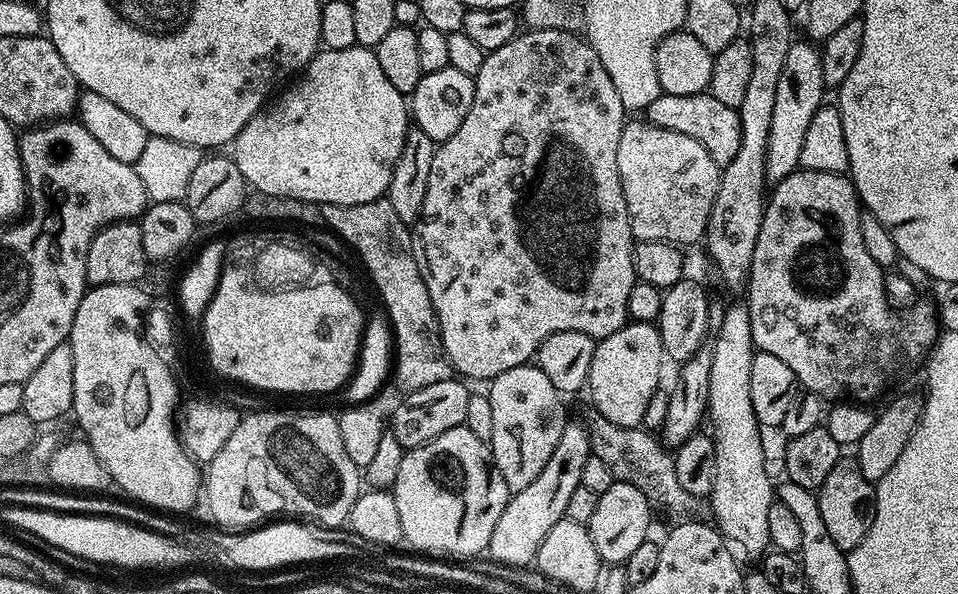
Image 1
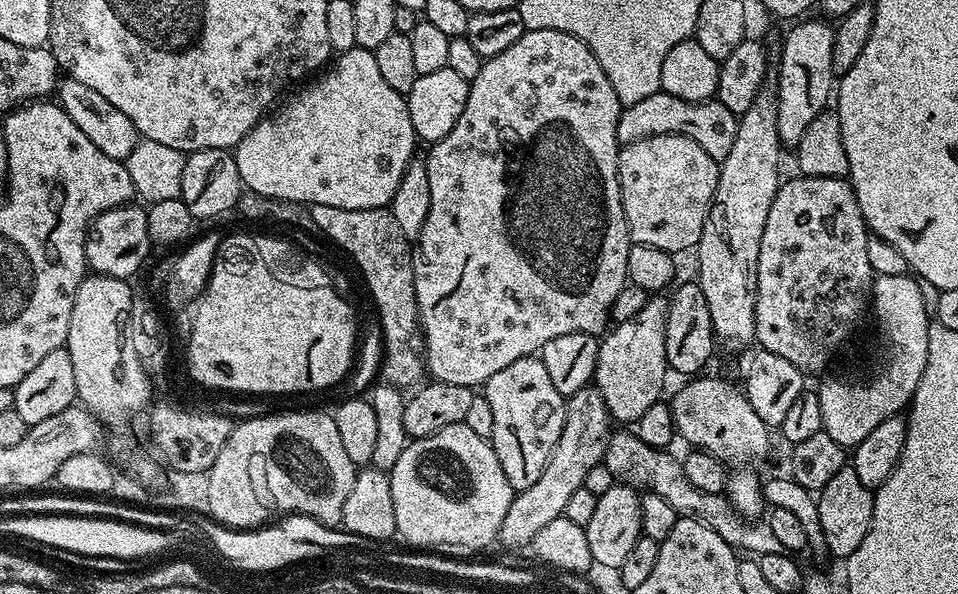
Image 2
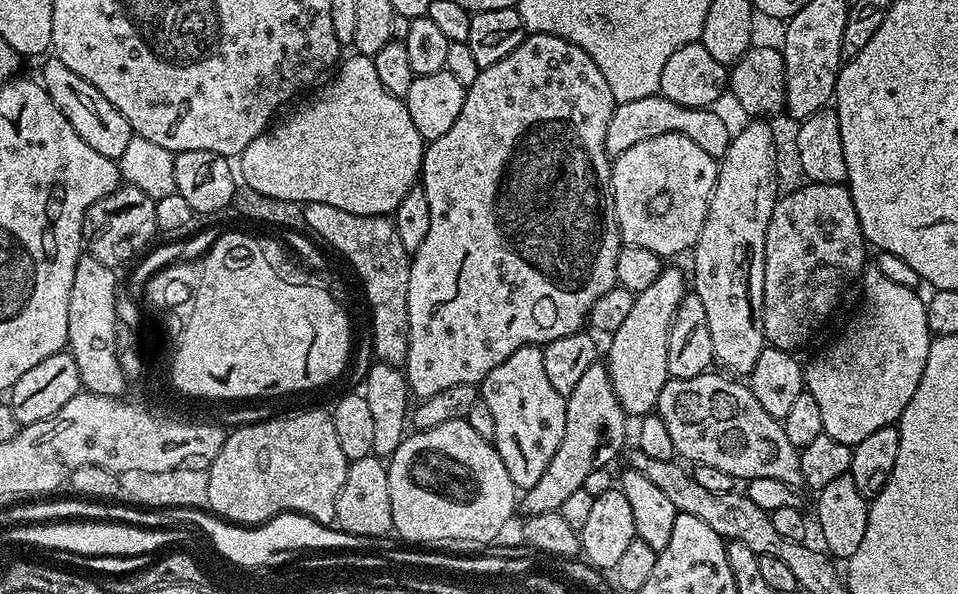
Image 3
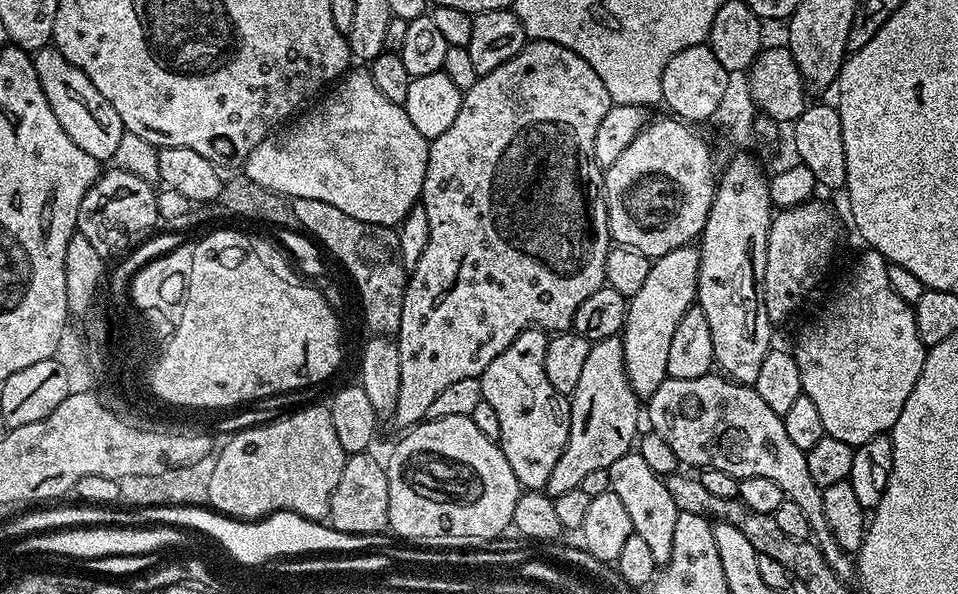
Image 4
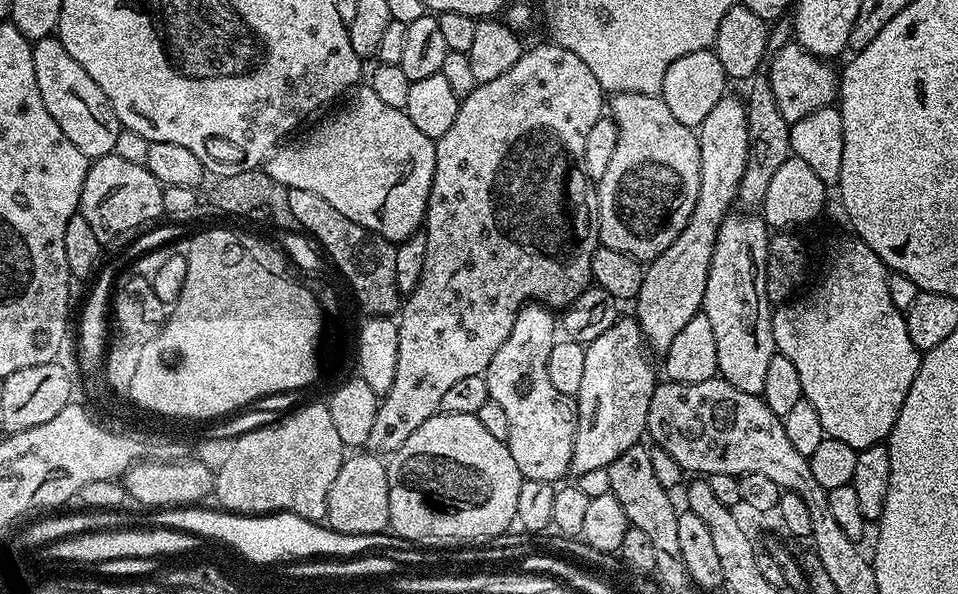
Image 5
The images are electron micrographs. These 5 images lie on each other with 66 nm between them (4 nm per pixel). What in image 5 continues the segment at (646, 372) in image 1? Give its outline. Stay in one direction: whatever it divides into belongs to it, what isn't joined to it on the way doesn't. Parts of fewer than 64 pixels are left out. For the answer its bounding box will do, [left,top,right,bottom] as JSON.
[634,94,748,353]

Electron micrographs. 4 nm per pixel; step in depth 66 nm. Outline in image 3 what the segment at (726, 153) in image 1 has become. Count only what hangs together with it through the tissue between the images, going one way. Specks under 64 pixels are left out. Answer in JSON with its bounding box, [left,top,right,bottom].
[606,96,734,158]

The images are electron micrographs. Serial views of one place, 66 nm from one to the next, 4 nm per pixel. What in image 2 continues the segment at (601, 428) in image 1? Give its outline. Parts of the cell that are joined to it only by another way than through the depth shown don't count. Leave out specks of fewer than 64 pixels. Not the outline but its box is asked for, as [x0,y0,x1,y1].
[602,430,781,557]

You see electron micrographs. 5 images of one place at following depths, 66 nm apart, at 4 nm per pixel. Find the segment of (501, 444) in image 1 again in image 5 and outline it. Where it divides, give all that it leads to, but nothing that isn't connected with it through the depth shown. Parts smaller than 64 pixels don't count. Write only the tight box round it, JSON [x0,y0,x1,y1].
[483,302,576,485]

